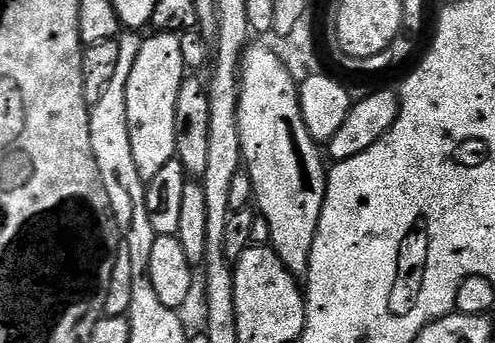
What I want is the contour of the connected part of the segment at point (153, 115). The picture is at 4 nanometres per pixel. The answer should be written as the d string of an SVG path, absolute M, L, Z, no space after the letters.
M150 33L132 55L131 76L127 76L127 128L134 166L143 180L154 178L177 157L175 144L175 100L187 77L181 38L176 33Z

